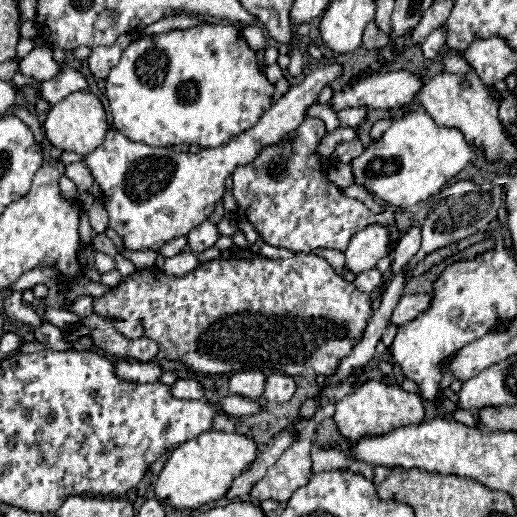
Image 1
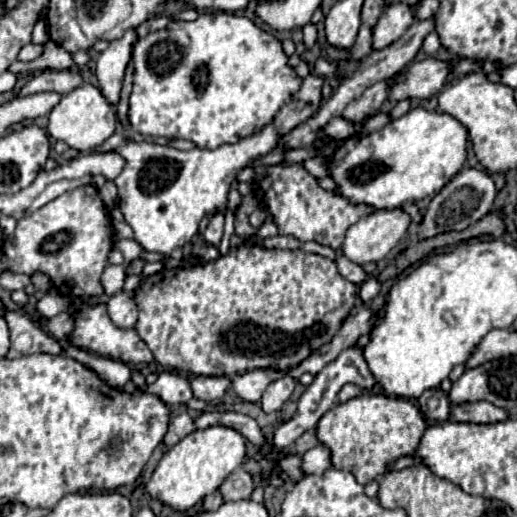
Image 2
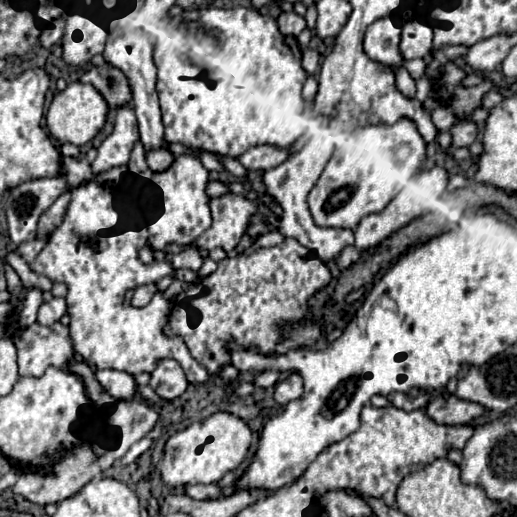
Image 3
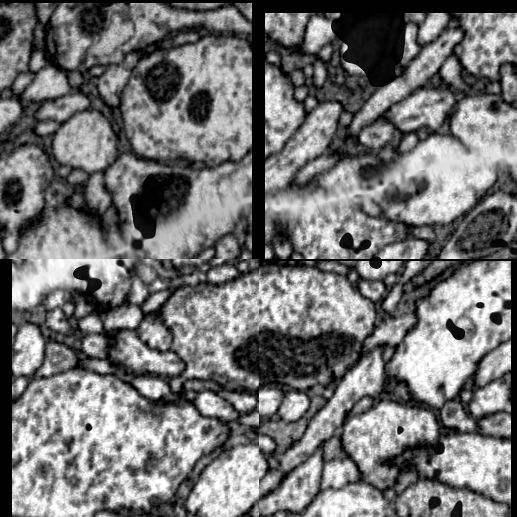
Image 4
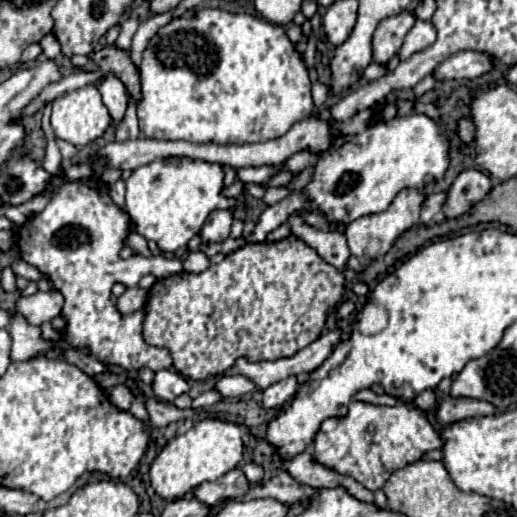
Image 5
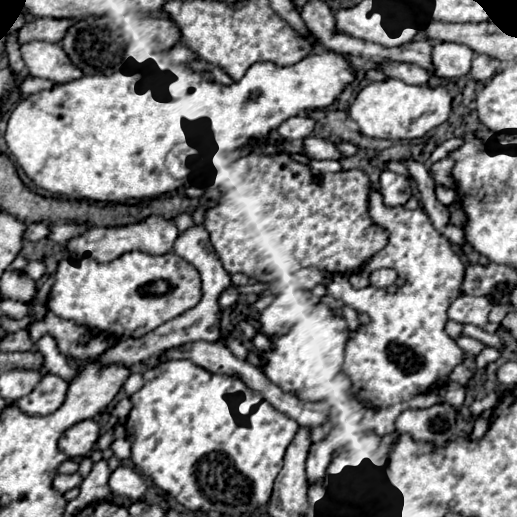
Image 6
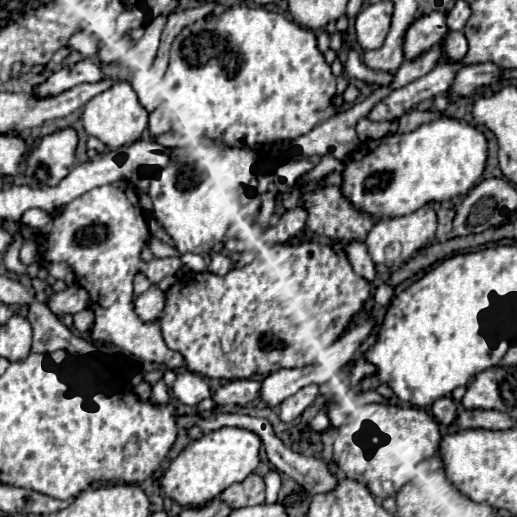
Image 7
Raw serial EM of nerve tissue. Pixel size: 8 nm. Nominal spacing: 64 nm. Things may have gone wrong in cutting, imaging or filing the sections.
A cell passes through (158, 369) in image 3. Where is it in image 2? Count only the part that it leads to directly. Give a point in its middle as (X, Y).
(170, 388)

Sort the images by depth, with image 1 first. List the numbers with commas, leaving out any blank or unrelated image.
1, 4, 2, 7, 5, 6, 3

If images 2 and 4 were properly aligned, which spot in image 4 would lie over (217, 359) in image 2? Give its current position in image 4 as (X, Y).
(253, 372)

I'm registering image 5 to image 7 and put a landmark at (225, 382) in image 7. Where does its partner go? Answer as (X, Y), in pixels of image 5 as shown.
(205, 378)

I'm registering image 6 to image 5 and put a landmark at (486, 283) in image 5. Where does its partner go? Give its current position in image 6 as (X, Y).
(73, 136)

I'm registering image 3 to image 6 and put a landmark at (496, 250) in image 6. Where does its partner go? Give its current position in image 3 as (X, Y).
(53, 377)

